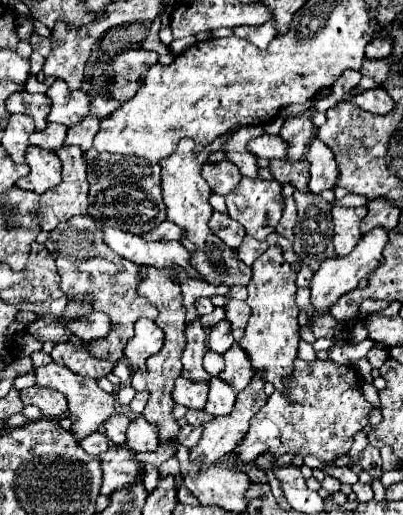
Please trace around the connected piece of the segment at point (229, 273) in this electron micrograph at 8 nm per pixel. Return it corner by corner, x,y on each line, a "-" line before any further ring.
233,129
215,139
212,144
205,147
197,145
191,139
181,139
179,147
171,153
171,157
161,161
161,189
163,189
163,203
167,207
167,219
177,223
181,229
187,231
187,239
197,247
197,253
191,253
191,265
205,277
205,281
213,285
249,285
251,281
251,267
243,265
243,261
233,257
233,249
223,245
219,237
209,229
207,221
213,213
213,207
209,205
209,195
211,187
201,175
201,167
207,161
207,157
222,147
223,143
229,140
229,137
237,131

